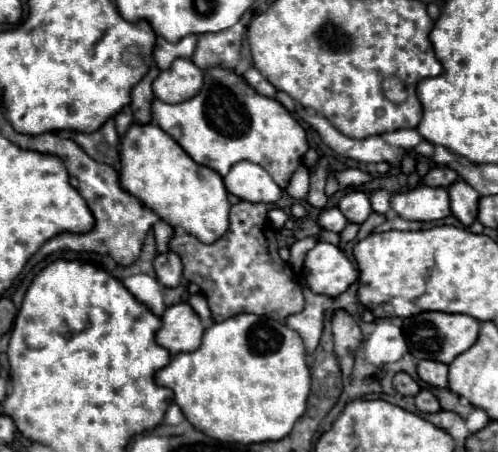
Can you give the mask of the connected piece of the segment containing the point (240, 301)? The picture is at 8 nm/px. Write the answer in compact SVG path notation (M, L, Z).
M240 201L232 205L230 227L212 245L204 245L188 233L176 233L170 241L170 251L182 259L184 279L196 283L206 295L214 321L224 321L238 313L254 313L284 323L288 315L304 307L296 273L288 263L282 267L276 233L268 223L268 209L270 207L264 203Z

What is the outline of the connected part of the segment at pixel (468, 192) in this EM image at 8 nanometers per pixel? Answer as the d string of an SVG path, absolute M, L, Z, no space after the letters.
M456 181L454 185L448 187L448 191L450 191L450 207L454 217L464 227L470 227L478 219L480 195L466 181Z

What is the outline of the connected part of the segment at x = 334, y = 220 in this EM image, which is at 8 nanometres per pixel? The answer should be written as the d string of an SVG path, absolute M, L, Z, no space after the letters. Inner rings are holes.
M334 207L334 209L322 211L320 217L318 217L318 223L320 223L322 229L326 229L326 231L340 233L340 231L348 225L348 219L344 217L344 213L342 213L338 207Z

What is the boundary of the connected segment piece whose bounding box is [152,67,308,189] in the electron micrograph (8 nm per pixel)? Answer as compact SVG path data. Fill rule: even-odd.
M224 67L204 71L204 87L184 103L152 103L152 123L162 127L196 163L226 175L238 161L252 161L266 169L278 187L286 189L300 167L308 139L304 127L276 99L258 95L242 75ZM244 91L250 91L244 93Z

